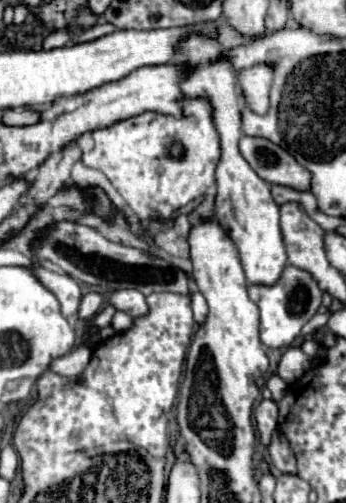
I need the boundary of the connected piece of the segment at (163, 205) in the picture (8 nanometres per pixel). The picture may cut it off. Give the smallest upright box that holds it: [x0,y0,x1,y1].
[81,99,221,223]

